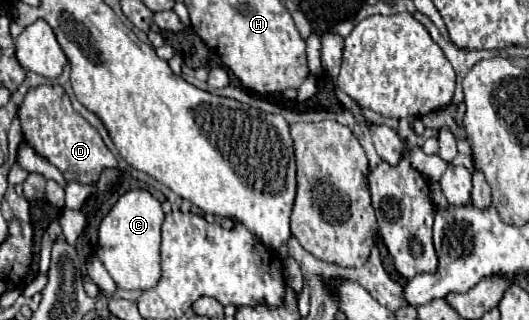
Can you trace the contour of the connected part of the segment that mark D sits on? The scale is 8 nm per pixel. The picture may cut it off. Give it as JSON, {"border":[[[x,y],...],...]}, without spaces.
{"border":[[[42,85],[28,91],[18,109],[18,119],[22,123],[24,141],[40,157],[48,159],[54,167],[58,167],[66,181],[92,183],[106,167],[118,167],[116,157],[110,153],[110,149],[106,149],[98,131],[78,111],[72,109],[70,99],[60,85]]]}

